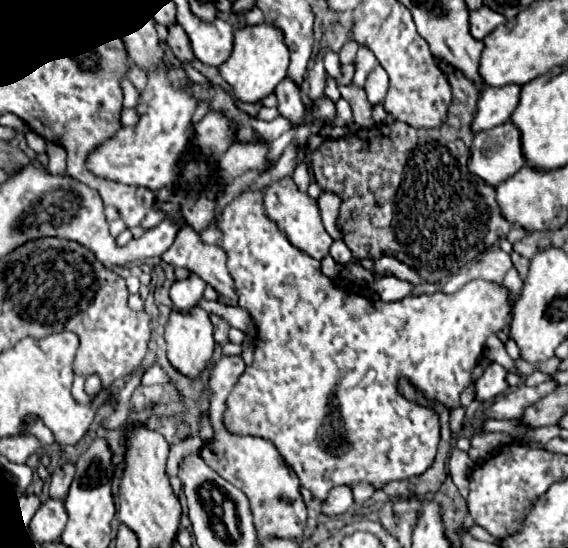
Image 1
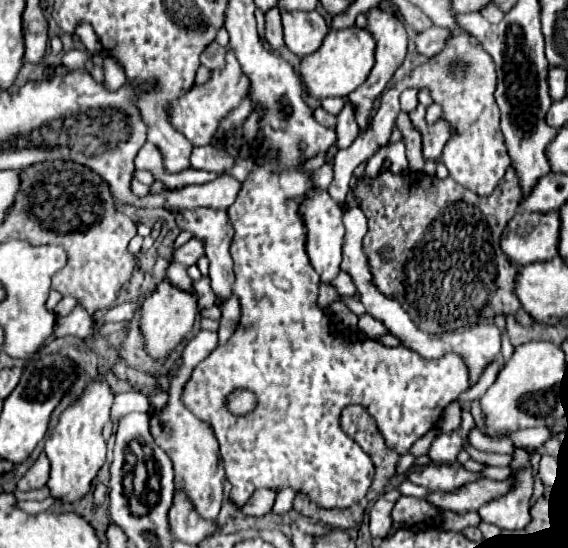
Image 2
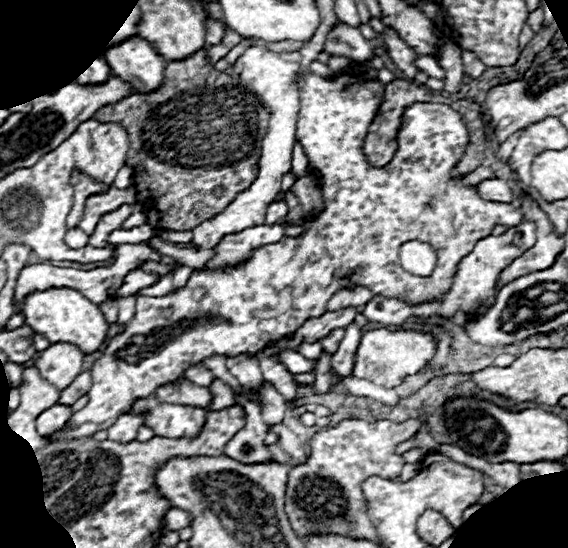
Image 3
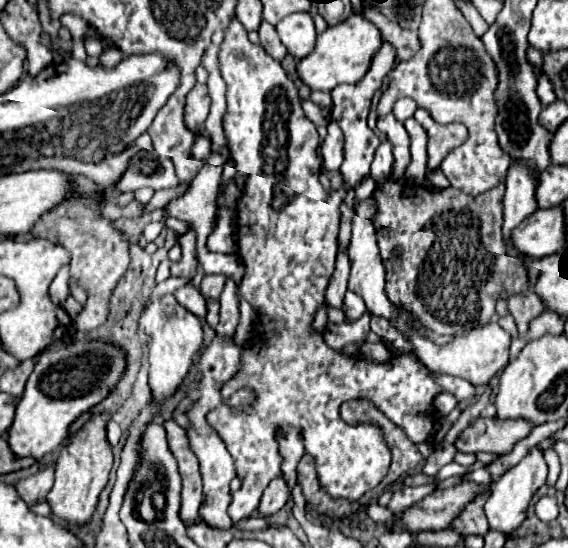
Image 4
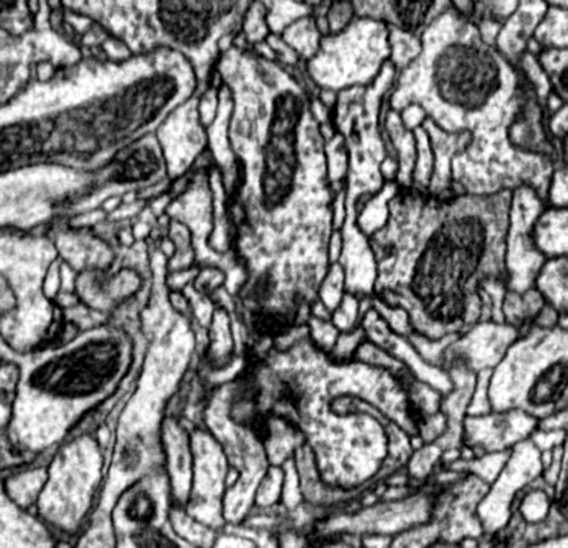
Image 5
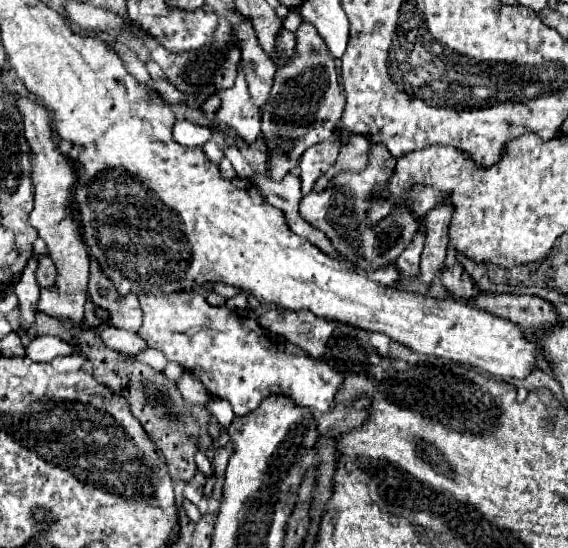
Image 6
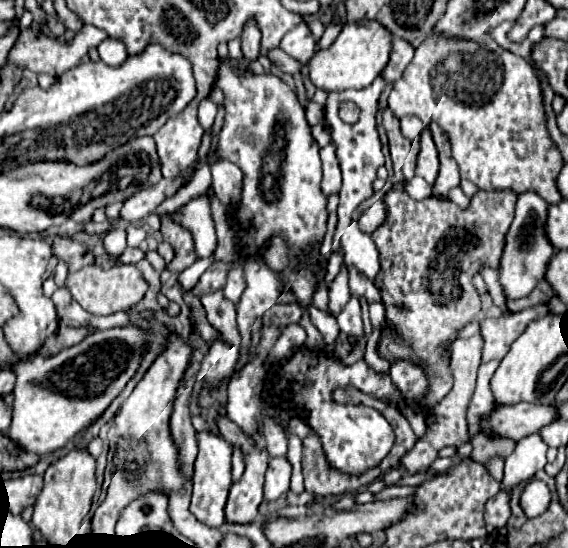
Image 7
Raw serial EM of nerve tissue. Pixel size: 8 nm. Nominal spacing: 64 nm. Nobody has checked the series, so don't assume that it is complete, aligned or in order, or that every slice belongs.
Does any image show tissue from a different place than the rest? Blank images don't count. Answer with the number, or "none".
6

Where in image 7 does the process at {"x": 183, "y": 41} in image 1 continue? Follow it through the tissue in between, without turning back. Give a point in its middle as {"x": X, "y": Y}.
{"x": 277, "y": 56}

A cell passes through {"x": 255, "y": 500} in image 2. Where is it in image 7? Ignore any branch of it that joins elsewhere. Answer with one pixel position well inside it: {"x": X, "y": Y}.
{"x": 278, "y": 479}

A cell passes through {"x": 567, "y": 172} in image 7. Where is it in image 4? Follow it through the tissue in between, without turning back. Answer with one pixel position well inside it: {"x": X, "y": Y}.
{"x": 555, "y": 185}

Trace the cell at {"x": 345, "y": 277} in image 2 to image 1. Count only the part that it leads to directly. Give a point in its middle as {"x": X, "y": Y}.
{"x": 339, "y": 250}

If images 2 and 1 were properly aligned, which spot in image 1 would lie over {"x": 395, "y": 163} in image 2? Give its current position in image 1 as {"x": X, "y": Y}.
{"x": 347, "y": 130}

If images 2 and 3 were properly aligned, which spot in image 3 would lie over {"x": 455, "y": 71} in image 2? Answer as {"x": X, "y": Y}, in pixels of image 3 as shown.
{"x": 25, "y": 214}

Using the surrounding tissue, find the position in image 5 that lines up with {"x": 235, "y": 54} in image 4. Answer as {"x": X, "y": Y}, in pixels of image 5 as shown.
{"x": 243, "y": 56}

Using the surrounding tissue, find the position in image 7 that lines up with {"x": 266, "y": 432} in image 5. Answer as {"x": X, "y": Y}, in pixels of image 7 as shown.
{"x": 270, "y": 427}

